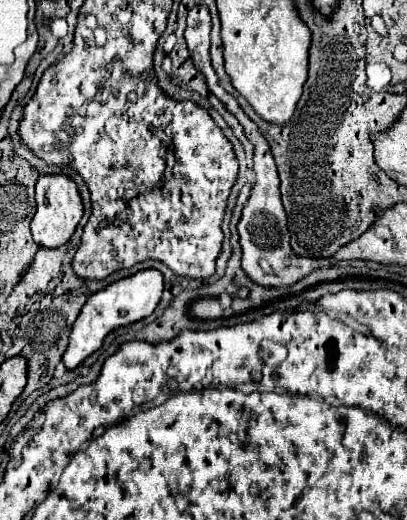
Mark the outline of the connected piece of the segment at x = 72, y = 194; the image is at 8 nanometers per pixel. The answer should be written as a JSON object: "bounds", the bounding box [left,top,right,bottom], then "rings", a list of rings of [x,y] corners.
{"bounds":[31,175,83,249],"rings":[[[39,175],[35,185],[35,201],[37,201],[37,211],[31,221],[33,241],[47,249],[53,249],[53,247],[57,249],[65,245],[75,233],[75,227],[83,215],[83,203],[81,203],[77,185],[65,175]]]}

